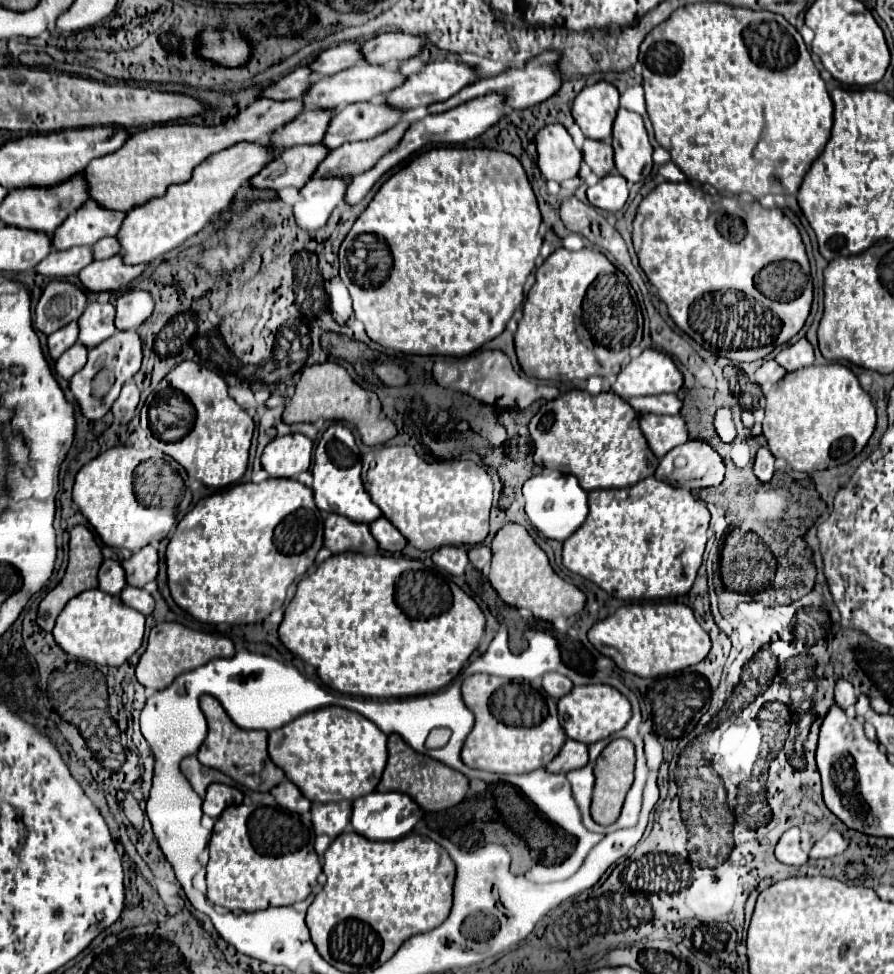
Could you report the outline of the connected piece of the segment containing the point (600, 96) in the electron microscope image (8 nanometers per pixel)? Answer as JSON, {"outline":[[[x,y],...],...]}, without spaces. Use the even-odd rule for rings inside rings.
{"outline":[[[601,81],[581,89],[581,93],[573,101],[571,115],[585,133],[585,137],[611,141],[611,129],[617,109],[619,109],[617,87],[607,81]]]}

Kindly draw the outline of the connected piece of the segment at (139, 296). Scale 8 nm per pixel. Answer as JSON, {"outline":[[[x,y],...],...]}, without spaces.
{"outline":[[[129,291],[115,301],[115,309],[115,327],[119,331],[135,331],[151,315],[153,299],[147,291]]]}

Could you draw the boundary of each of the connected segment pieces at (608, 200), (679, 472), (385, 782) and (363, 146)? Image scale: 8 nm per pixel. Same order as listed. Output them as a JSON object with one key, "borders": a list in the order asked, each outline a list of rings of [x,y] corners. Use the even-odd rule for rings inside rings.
{"borders":[[[[619,173],[607,175],[597,185],[587,189],[587,197],[589,197],[591,205],[595,205],[595,207],[599,207],[603,211],[617,213],[625,205],[627,197],[629,197],[627,181]]],[[[687,441],[675,447],[655,471],[655,477],[671,487],[687,487],[691,481],[699,481],[697,487],[713,487],[723,481],[723,475],[723,459],[705,441]]],[[[399,735],[387,737],[387,749],[389,749],[389,759],[383,777],[379,781],[379,791],[405,793],[411,799],[415,799],[415,803],[419,803],[419,807],[425,811],[443,811],[455,807],[465,799],[469,791],[469,779],[463,773],[443,765],[441,761],[431,759],[429,755],[417,753]]],[[[403,121],[373,139],[353,141],[333,149],[331,155],[319,165],[319,171],[315,173],[315,177],[347,175],[347,171],[351,171],[353,175],[359,175],[363,171],[369,171],[377,163],[377,159],[381,159],[387,151],[391,151],[403,139],[409,125],[411,123]]]]}

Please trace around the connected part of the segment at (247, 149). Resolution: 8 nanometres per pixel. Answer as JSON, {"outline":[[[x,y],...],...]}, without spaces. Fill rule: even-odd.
{"outline":[[[235,143],[201,163],[187,183],[171,185],[163,197],[153,197],[143,205],[137,205],[127,211],[125,221],[117,233],[123,263],[149,263],[199,233],[211,221],[213,215],[217,215],[231,203],[233,195],[241,185],[247,183],[253,175],[257,175],[277,155],[279,151],[275,151],[269,143]]]}

